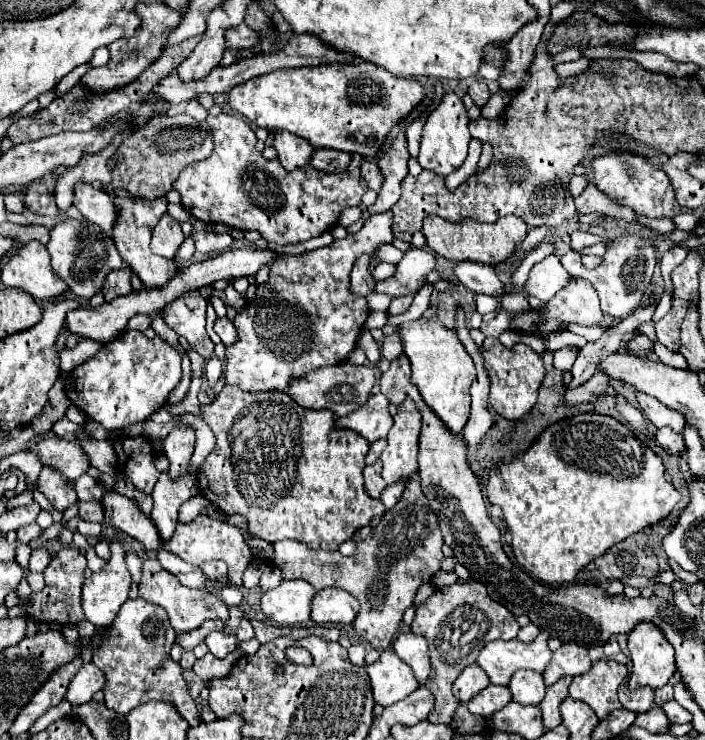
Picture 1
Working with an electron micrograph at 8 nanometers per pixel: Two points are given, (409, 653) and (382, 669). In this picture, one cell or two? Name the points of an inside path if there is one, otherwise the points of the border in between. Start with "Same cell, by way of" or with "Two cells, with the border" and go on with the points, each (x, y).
Two cells, with the border (390, 649), (394, 650), (394, 653), (411, 667), (411, 672), (414, 672), (420, 685)

